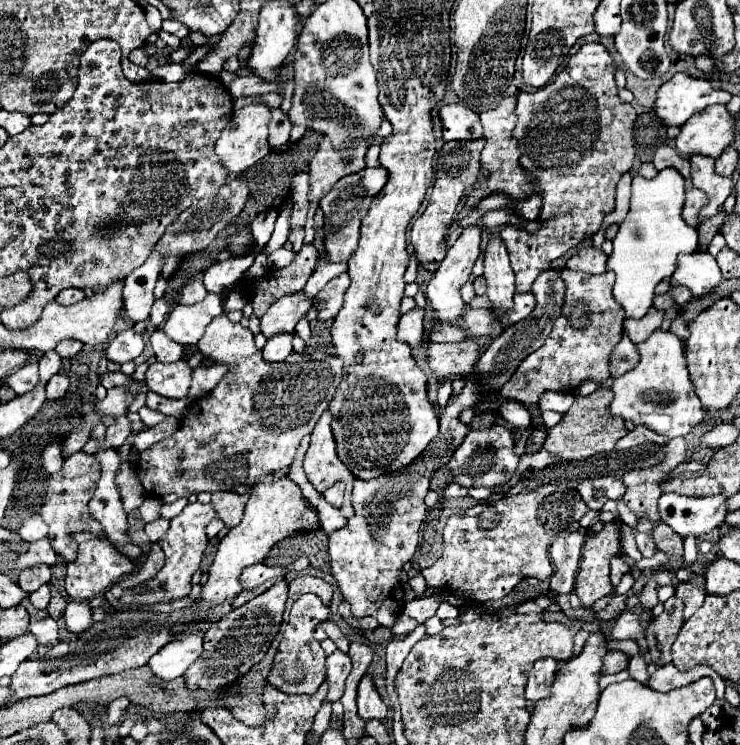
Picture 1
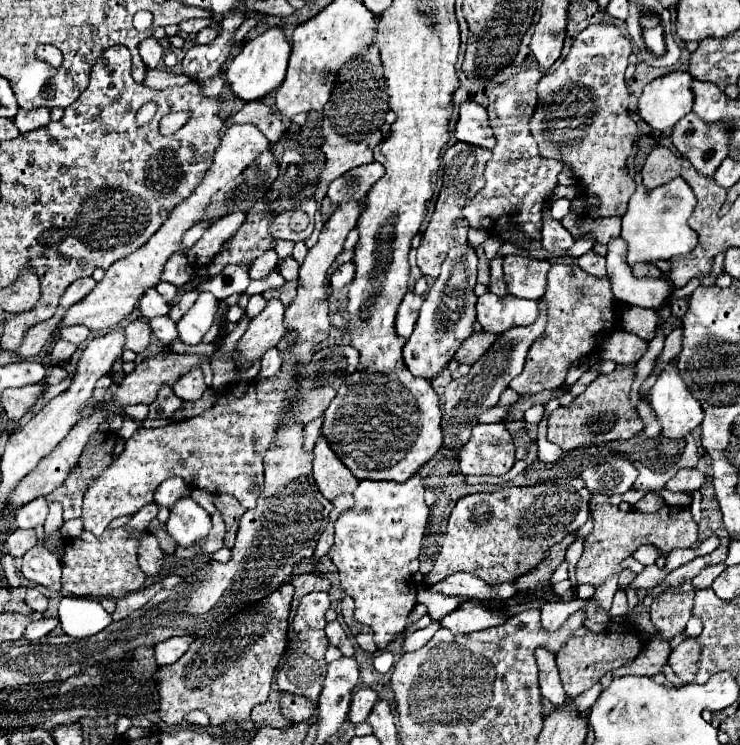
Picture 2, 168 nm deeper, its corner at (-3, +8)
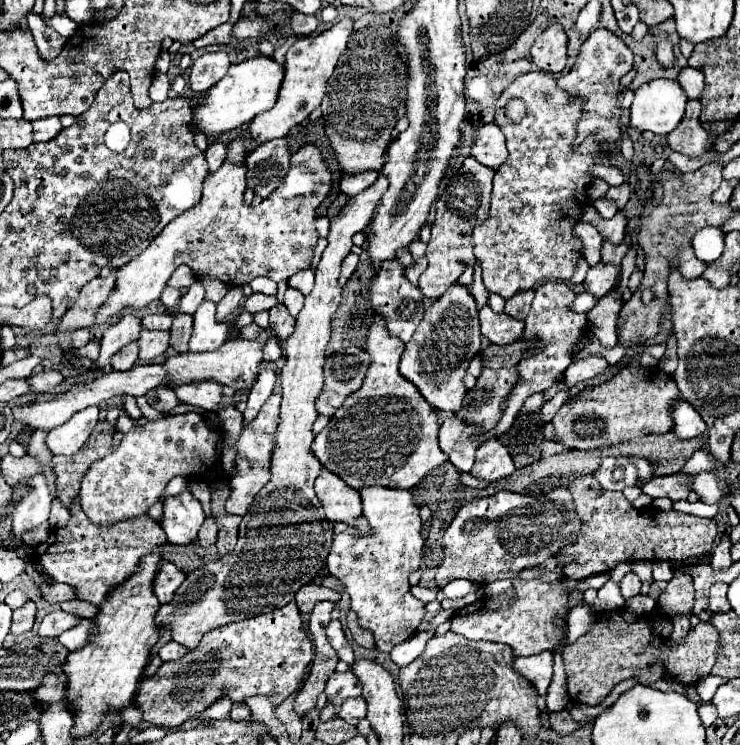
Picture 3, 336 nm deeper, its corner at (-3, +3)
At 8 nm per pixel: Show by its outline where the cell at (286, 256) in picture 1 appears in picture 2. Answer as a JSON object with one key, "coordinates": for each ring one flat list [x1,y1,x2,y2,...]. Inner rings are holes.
{"coordinates":[[287,258,283,264,281,264,281,276,285,280,297,280,297,272,299,270,299,264,293,260,293,258]]}

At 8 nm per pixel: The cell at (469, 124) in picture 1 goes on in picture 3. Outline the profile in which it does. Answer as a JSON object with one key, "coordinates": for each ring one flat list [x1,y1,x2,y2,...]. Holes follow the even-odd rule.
{"coordinates":[[483,123,475,127,475,143,471,145,471,155,485,167,501,167,503,159,507,159,507,147,503,133,495,123]]}

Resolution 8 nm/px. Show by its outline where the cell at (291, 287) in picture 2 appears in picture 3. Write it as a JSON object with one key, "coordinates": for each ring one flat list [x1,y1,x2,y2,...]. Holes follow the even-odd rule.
{"coordinates":[[275,305,271,311,269,311,269,315,271,315,271,323,275,325,275,335,277,335,277,339,287,339,287,335,291,335,291,331,293,331,293,327,295,327,295,319,291,317,291,313,287,311,287,307,285,305]]}

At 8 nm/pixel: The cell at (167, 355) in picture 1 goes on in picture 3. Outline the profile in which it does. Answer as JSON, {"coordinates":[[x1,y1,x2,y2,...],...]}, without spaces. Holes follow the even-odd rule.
{"coordinates":[[155,313,155,315,145,315,141,319,141,325,145,329,157,329,157,331,169,331,171,329,171,321,173,317,171,315,165,315,165,313]]}

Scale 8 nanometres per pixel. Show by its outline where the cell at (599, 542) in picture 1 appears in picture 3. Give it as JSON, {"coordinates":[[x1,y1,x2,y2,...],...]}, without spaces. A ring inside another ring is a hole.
{"coordinates":[[591,475,569,483,569,491,575,499,575,511,583,521,583,531,579,531,581,535,567,543,567,547,561,547,561,553,569,555,565,575,575,581,607,573,623,561,635,561,635,555,641,555,641,561,697,559,711,551,717,537,717,525,713,519,701,519,679,511,659,511,655,507,639,511,625,499,623,493,601,489]]}

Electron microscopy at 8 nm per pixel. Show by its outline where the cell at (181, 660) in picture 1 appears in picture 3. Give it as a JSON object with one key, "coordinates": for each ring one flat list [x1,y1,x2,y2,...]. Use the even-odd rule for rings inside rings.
{"coordinates":[[169,641,167,645,163,645,163,647,159,649,159,657,161,657,163,661,175,661,175,659,181,659,185,653,187,653,187,647,183,647,183,645,175,643,175,641]]}

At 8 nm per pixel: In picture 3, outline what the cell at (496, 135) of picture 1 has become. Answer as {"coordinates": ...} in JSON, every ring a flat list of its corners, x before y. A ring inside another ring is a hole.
{"coordinates":[[523,73,499,95,495,123,507,139,509,157,495,171,489,217,473,227,475,257,481,261,483,283,489,293,499,293,503,299,509,299,517,291,531,289,543,279,571,279,575,263,581,257,581,243,573,235,573,225,583,213,585,187,591,181,589,167,609,151,609,147,599,147,593,139,583,141,575,151,571,151,571,143,575,139,575,123,579,117,581,101,569,97,565,91,559,91,557,79,551,73]]}

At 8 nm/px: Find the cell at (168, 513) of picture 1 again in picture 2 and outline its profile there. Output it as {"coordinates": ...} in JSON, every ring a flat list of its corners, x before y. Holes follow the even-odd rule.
{"coordinates":[[147,504,141,512,137,512,127,526,105,530,101,536,95,536,83,530,77,538,65,540,65,554,61,560,63,566,63,594,81,596,81,598,123,598,129,592,143,588,145,574,139,570,137,552,139,540,133,538,133,532,149,534,149,524,157,518,157,504]]}

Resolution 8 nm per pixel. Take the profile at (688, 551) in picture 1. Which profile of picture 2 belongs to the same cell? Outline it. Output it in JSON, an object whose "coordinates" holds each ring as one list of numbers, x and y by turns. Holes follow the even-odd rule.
{"coordinates":[[694,490,693,492,691,492,691,495,692,495,692,504,690,506,691,513,695,522,699,524,702,519,702,510,701,510,702,495,700,490]]}

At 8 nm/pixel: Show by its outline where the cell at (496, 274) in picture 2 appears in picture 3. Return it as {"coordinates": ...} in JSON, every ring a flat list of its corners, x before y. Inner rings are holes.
{"coordinates":[[533,289,529,291,521,291,517,293,515,297,507,299,505,301,505,313,509,313,511,317,517,317,517,319,525,319,529,309,531,309,531,301,533,301]]}

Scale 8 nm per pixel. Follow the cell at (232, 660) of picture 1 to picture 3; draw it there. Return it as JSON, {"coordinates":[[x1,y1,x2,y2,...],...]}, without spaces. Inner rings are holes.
{"coordinates":[[291,601,267,615,205,633,201,643,183,659,163,663,155,675,141,679,137,705,145,721,165,729,183,725,189,717,203,713,221,697,229,697,235,704,245,703,253,695,265,695,271,703,279,705,299,689,311,659,313,643,303,627,295,601]]}

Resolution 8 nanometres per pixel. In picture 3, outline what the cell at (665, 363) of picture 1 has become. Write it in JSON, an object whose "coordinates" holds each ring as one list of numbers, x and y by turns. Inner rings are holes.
{"coordinates":[[683,399,673,403,671,417,673,417,673,433,679,439,693,439,705,431,705,423,701,415]]}

